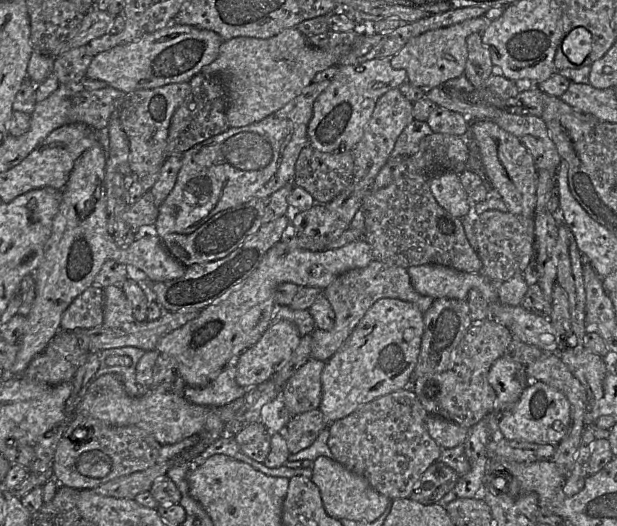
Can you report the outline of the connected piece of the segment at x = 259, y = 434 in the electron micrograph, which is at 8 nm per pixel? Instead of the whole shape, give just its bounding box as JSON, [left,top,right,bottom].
[235,421,272,463]

